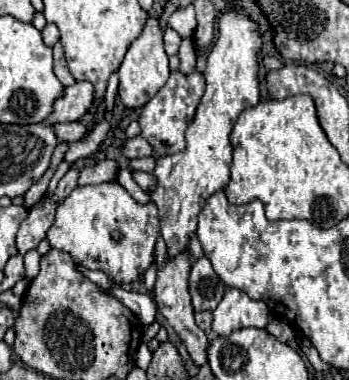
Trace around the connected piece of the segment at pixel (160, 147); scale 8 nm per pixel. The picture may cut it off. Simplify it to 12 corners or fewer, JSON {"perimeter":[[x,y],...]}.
{"perimeter":[[171,72],[141,114],[157,156],[185,150],[205,90],[201,72]]}

